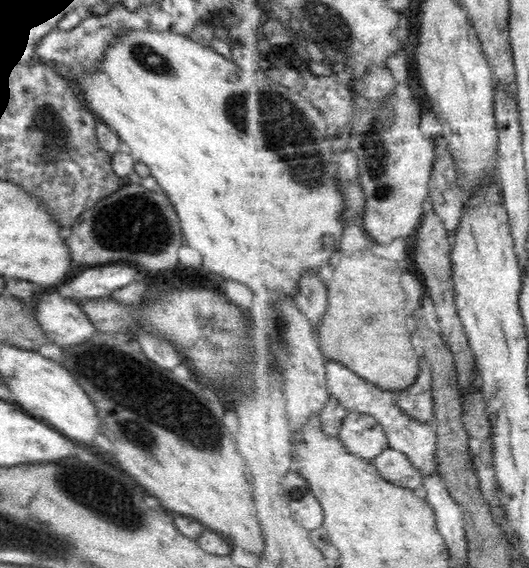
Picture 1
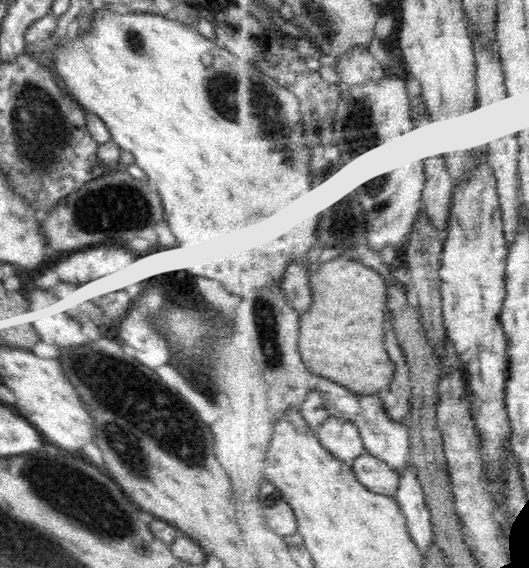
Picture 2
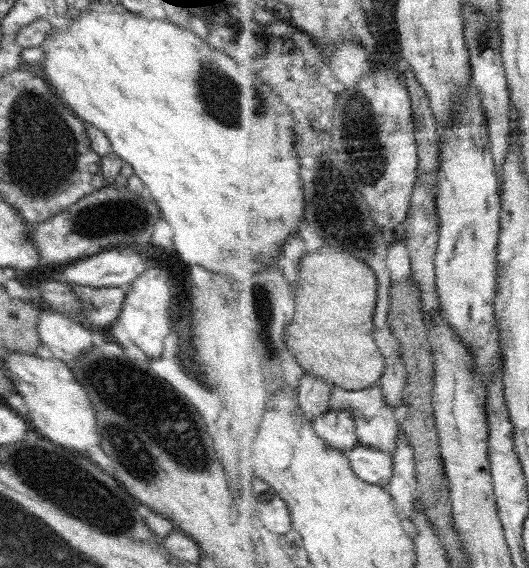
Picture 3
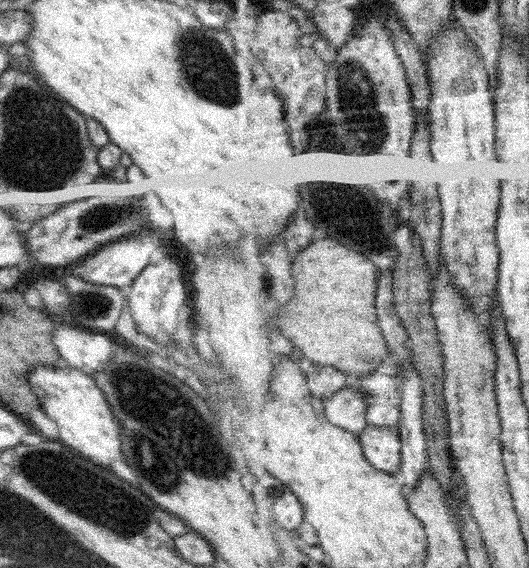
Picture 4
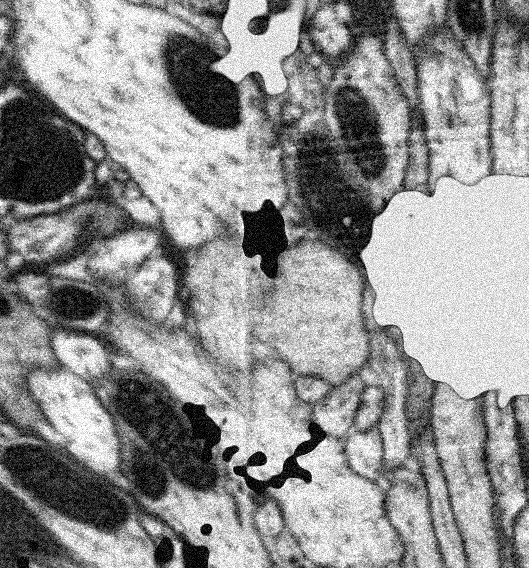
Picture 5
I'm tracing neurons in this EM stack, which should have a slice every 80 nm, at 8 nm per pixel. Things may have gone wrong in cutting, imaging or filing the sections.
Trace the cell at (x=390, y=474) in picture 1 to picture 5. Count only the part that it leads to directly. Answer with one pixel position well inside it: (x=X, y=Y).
(x=365, y=450)

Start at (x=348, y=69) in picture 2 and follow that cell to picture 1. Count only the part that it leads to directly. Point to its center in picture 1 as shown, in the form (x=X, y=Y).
(x=379, y=84)

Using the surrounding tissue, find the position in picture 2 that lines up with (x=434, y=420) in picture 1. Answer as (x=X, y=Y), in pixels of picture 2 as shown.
(x=416, y=431)

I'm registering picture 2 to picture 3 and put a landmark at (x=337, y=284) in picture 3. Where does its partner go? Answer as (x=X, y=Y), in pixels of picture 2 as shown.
(x=339, y=291)

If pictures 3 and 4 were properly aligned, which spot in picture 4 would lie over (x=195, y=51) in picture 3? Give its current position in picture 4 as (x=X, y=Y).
(x=192, y=33)

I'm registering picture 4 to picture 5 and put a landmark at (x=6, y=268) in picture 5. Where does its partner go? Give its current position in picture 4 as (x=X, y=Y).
(x=13, y=271)

